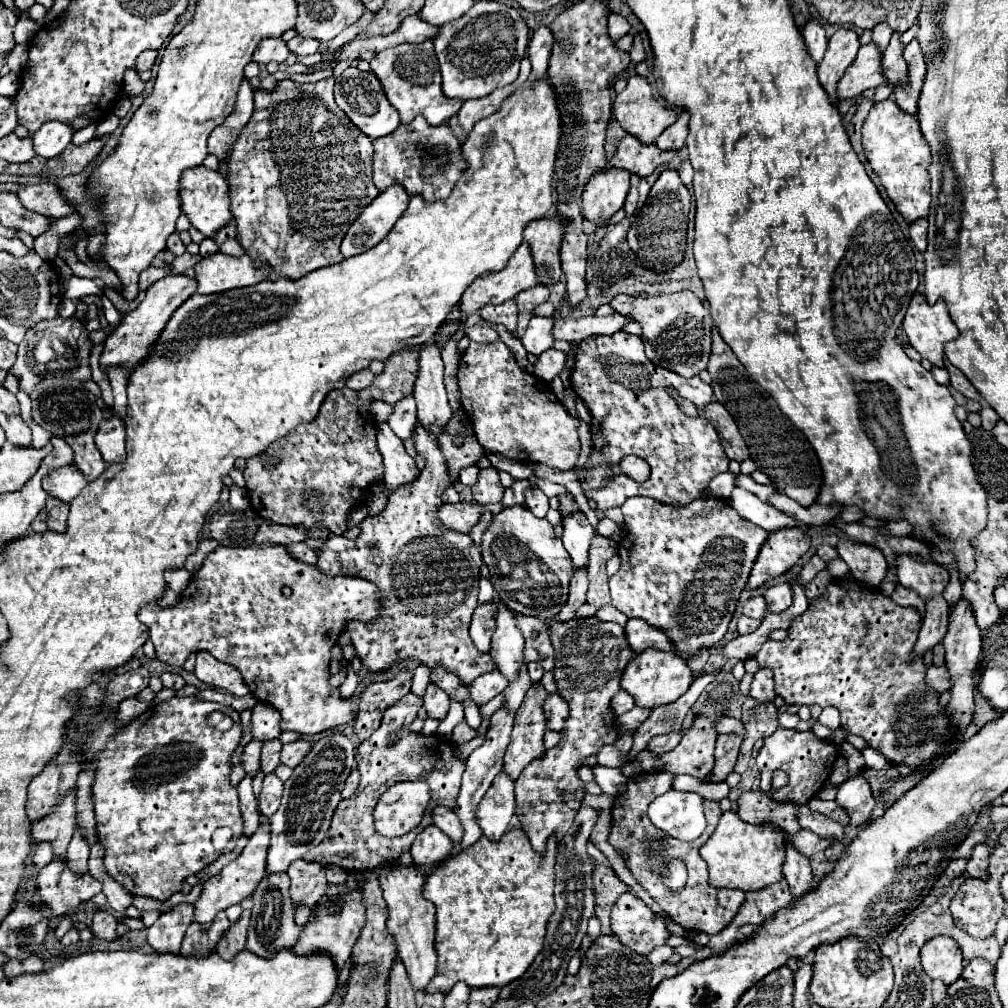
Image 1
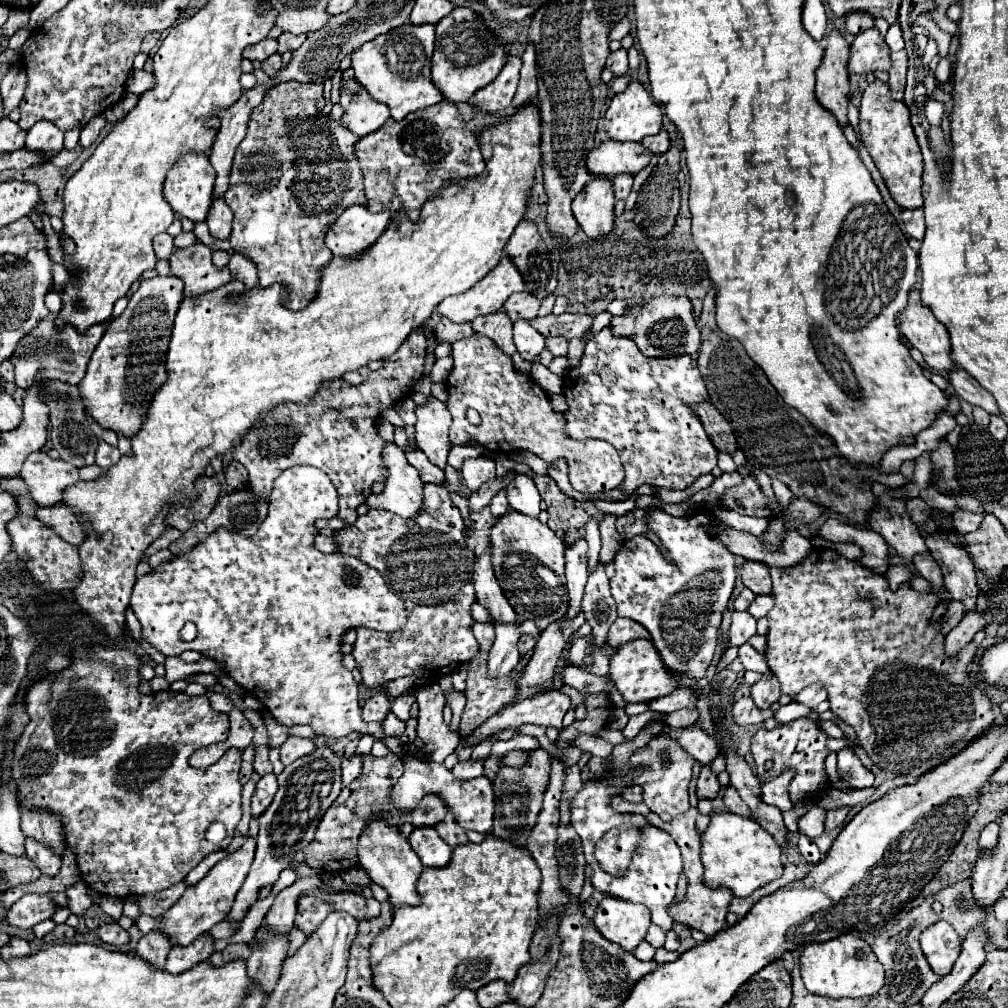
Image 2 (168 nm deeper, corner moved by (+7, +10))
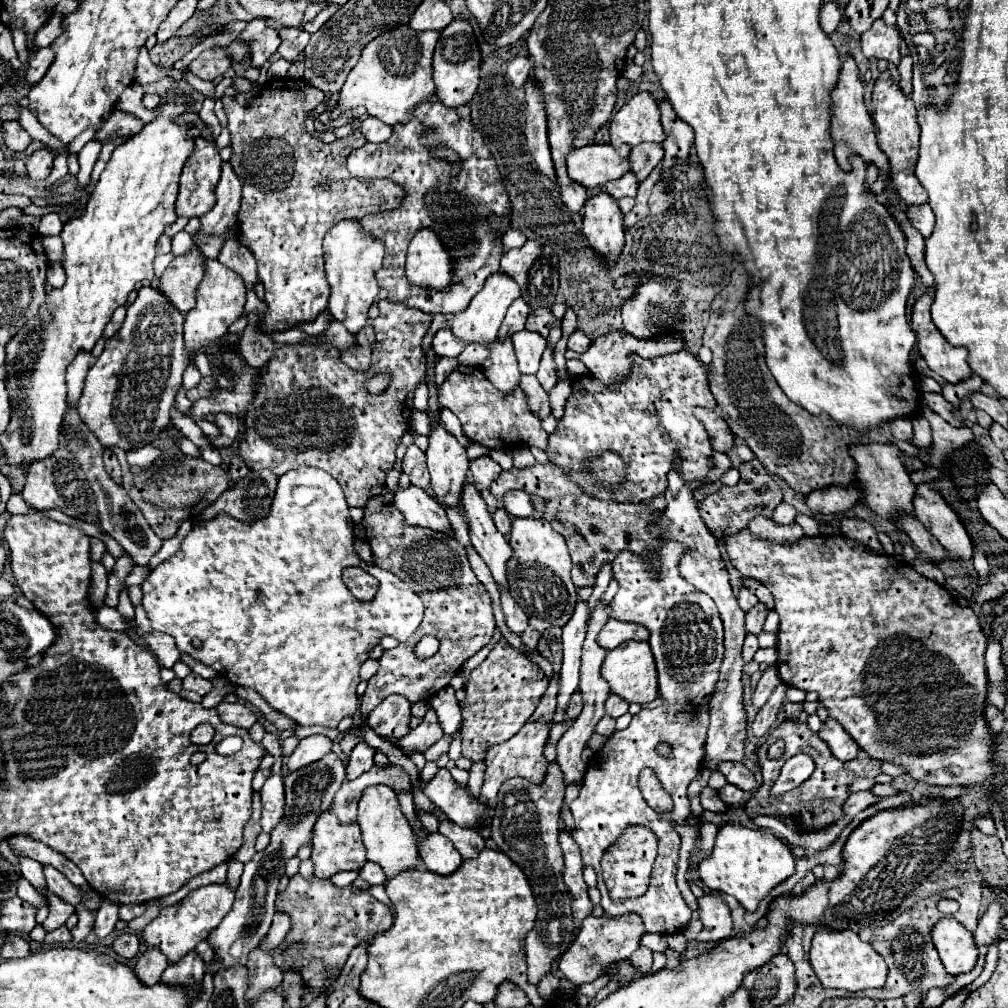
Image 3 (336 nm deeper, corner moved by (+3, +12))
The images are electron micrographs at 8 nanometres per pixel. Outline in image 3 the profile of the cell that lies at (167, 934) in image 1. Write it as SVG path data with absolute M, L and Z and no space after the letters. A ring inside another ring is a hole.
M150 948L142 954L142 958L134 966L134 970L136 970L136 976L142 984L152 986L152 984L160 982L160 976L166 966L168 966L168 960L164 960L164 954L156 948Z

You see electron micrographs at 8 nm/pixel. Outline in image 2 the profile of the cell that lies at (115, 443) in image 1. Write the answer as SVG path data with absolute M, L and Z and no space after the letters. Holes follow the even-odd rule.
M104 440L98 442L98 452L96 452L96 464L102 468L110 468L120 460L120 450L106 444Z

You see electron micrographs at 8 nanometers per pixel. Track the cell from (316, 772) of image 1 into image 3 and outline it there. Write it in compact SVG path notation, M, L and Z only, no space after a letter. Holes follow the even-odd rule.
M330 752L322 760L302 770L290 772L290 776L284 778L284 786L286 786L284 820L272 830L270 846L262 852L256 852L254 858L244 864L244 874L236 890L236 900L232 904L232 910L208 936L208 944L214 948L214 954L224 968L246 966L248 952L252 952L252 948L256 948L256 944L260 944L260 940L266 936L272 924L272 916L276 912L274 900L278 894L278 880L284 874L284 864L288 858L296 856L298 848L304 842L312 838L312 828L316 818L320 816L320 812L326 812L330 808L332 798L340 790L344 778L346 778L344 762L334 752Z

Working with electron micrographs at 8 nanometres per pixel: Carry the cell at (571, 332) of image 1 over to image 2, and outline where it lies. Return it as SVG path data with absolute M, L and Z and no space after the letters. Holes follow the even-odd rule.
M566 312L566 314L560 314L560 316L548 314L544 318L534 318L534 320L530 320L530 324L542 336L560 336L560 338L572 340L572 338L582 338L590 330L592 320L594 320L594 316L590 316L590 314L570 314L570 312Z

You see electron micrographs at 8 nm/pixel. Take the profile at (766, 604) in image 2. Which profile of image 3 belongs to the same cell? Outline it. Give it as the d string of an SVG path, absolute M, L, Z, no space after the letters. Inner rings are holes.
M758 602L748 614L746 614L746 634L760 634L762 632L762 626L764 626L764 620L766 620L766 616L768 616L768 608L762 604L762 602Z

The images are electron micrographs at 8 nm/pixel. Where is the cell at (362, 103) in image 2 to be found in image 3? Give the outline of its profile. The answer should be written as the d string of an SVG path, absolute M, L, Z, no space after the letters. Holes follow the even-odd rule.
M368 116L368 118L362 122L360 132L366 136L368 142L380 144L380 142L386 142L386 140L388 140L388 136L392 134L392 126L384 124L384 122L380 122L380 120L372 118L372 116Z

